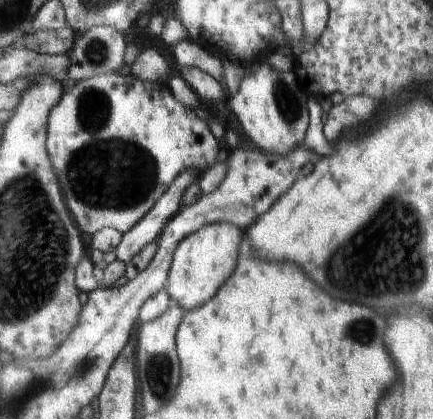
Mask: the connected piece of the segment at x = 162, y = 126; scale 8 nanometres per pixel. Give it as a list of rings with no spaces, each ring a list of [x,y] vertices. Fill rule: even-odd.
[[[129,71],[78,81],[77,87],[70,93],[66,93],[63,101],[51,113],[47,148],[51,153],[55,168],[59,172],[60,181],[64,183],[64,193],[68,195],[68,205],[72,207],[72,213],[76,215],[77,222],[84,228],[86,236],[90,238],[104,228],[116,228],[123,234],[130,233],[139,225],[144,214],[154,207],[156,201],[160,199],[160,196],[180,172],[194,169],[204,173],[212,164],[218,162],[216,159],[218,157],[218,141],[210,135],[208,125],[196,117],[192,108],[185,108],[176,101],[169,88],[169,82],[145,82]]]

